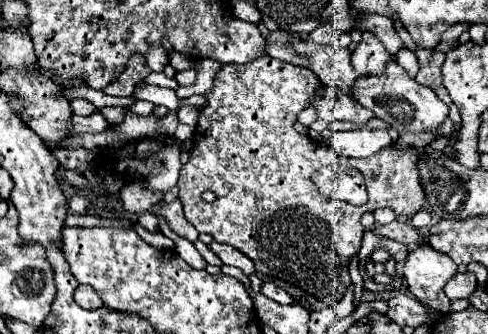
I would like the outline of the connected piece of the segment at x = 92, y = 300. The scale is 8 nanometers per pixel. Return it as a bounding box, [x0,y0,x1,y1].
[75,286,103,310]

